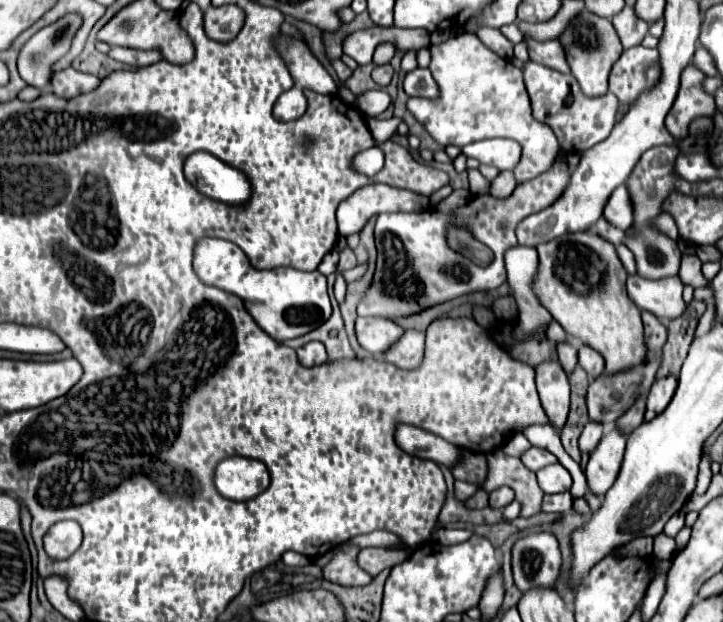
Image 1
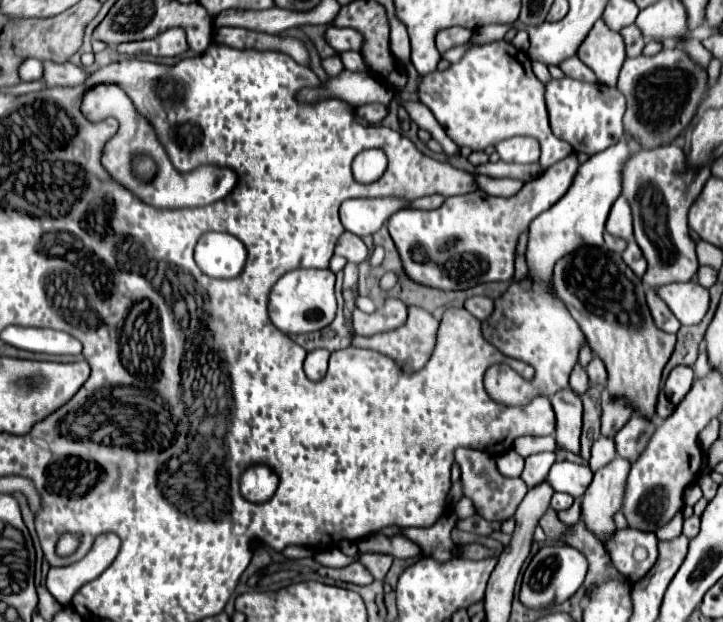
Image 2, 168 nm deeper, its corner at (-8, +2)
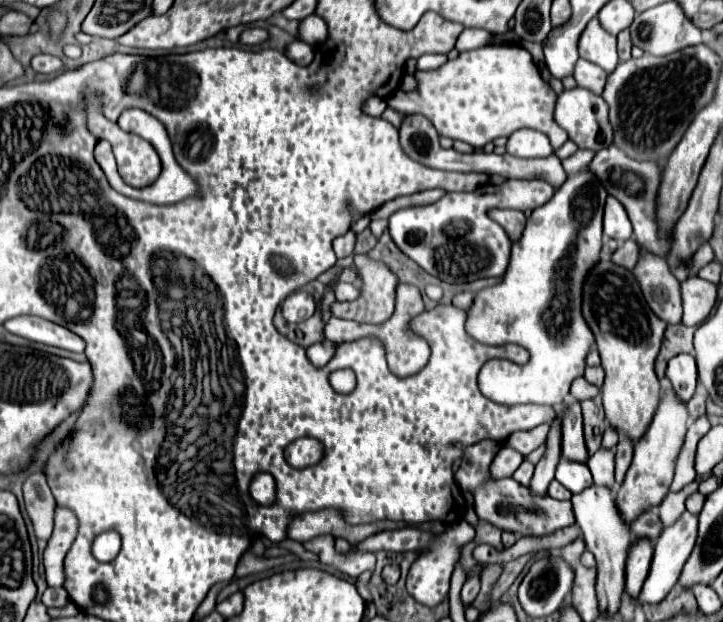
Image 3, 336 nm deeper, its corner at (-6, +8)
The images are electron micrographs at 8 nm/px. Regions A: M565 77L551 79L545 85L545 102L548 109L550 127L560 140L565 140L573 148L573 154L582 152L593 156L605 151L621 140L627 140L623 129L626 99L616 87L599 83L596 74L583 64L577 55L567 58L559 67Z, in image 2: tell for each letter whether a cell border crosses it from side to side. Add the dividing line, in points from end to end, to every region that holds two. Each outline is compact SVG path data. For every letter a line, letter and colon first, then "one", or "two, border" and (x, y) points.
A: two, border (565, 77), (582, 81), (598, 83)

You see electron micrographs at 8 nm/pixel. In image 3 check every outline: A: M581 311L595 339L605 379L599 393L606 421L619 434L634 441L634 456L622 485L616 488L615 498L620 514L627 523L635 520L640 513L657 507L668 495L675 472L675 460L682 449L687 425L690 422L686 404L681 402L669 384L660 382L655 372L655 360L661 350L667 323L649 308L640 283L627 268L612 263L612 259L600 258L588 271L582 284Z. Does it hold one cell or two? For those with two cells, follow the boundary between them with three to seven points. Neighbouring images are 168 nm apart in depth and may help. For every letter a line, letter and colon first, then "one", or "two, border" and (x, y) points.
A: two, border (662, 384), (660, 399), (651, 421), (645, 431), (634, 441)

